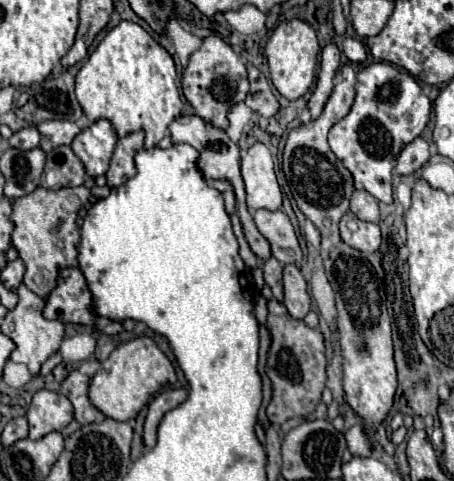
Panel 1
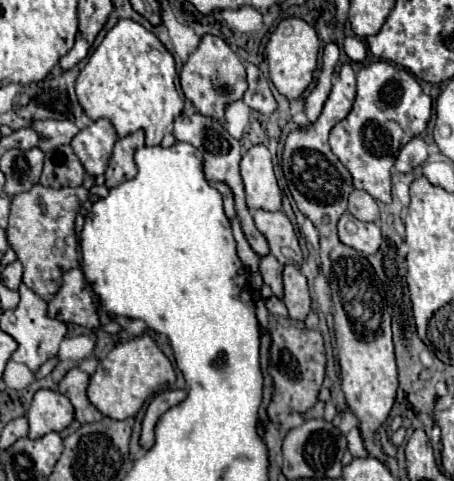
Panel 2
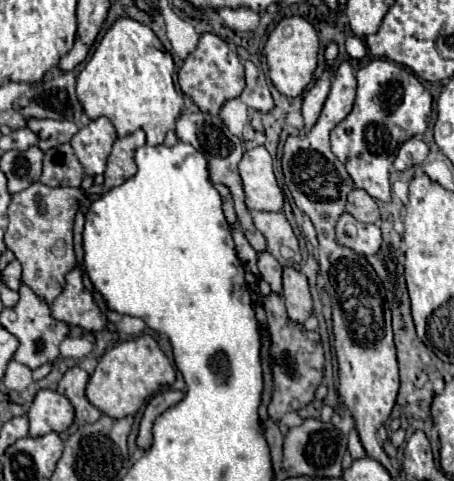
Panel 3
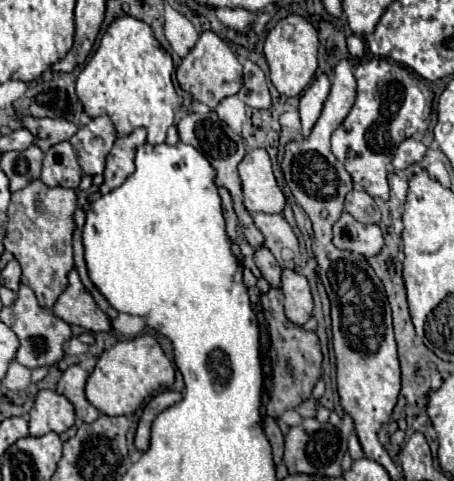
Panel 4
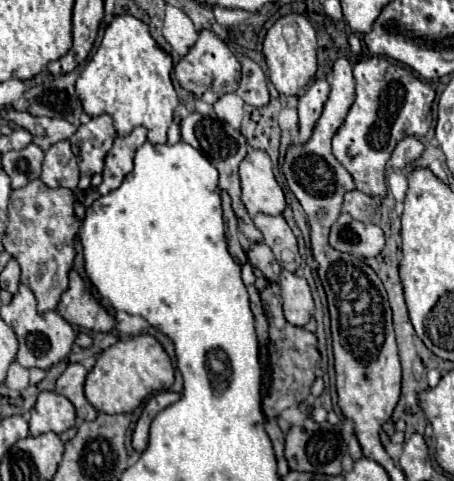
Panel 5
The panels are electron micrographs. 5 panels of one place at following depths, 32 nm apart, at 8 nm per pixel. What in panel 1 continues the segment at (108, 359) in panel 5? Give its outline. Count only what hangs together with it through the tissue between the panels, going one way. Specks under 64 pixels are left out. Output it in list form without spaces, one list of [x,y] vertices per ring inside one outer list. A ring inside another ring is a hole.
[[[140,336],[112,350],[112,354],[100,364],[100,370],[94,374],[88,396],[90,402],[108,418],[130,420],[154,394],[158,394],[164,386],[172,386],[174,382],[176,372],[172,362],[164,356],[164,352],[156,346],[152,338]]]

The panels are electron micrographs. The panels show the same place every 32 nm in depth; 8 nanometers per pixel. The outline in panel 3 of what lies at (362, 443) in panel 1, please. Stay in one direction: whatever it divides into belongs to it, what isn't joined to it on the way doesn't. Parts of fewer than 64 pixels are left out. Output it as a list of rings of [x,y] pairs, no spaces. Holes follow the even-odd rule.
[[[352,430],[350,436],[348,436],[348,450],[350,450],[352,458],[364,458],[364,456],[366,456],[366,454],[364,454],[364,448],[362,448],[362,444],[360,444],[360,438],[358,438],[358,432],[356,432],[356,430]]]

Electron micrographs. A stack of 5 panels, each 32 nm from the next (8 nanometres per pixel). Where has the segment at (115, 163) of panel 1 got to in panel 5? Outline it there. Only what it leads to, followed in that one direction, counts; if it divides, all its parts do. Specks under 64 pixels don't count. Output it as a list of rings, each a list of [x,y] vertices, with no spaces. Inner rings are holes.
[[[134,128],[128,136],[118,136],[114,140],[112,150],[106,156],[104,170],[102,170],[102,184],[98,186],[100,194],[108,194],[116,190],[124,176],[132,170],[132,158],[136,150],[146,142],[146,130]]]

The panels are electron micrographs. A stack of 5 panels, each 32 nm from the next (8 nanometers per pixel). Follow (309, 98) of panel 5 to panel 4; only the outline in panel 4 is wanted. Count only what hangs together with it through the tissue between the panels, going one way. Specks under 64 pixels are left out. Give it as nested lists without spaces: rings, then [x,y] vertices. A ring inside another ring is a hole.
[[[322,74],[312,82],[312,86],[300,96],[300,120],[302,120],[302,138],[308,138],[316,120],[320,118],[322,106],[328,98],[330,92],[330,82],[328,76]]]

